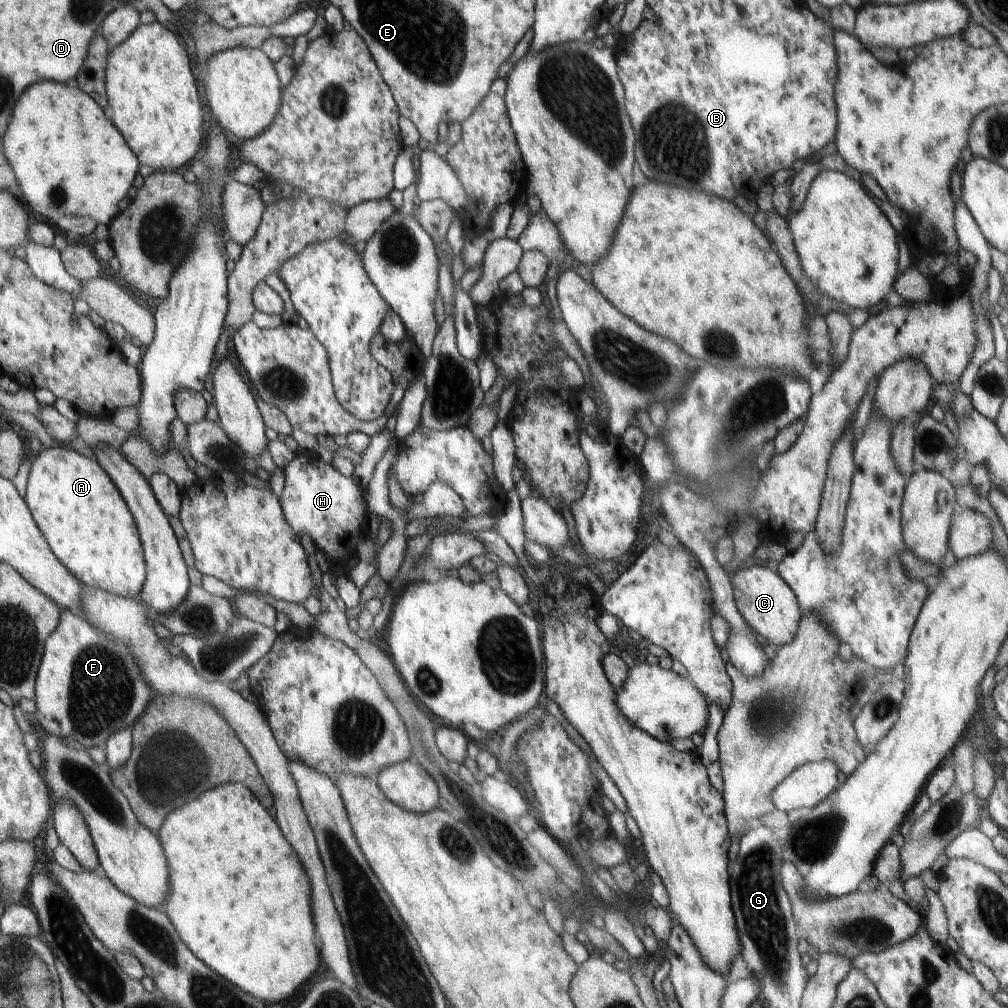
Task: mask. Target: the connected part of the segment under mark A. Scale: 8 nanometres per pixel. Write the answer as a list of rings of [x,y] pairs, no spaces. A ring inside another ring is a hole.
[[[66,444],[46,447],[32,464],[25,501],[54,556],[82,586],[124,598],[139,596],[146,580],[147,568],[137,524],[123,496],[96,459],[88,458]]]

